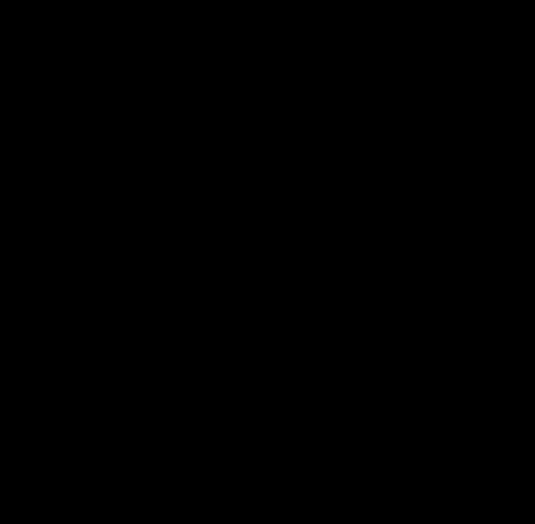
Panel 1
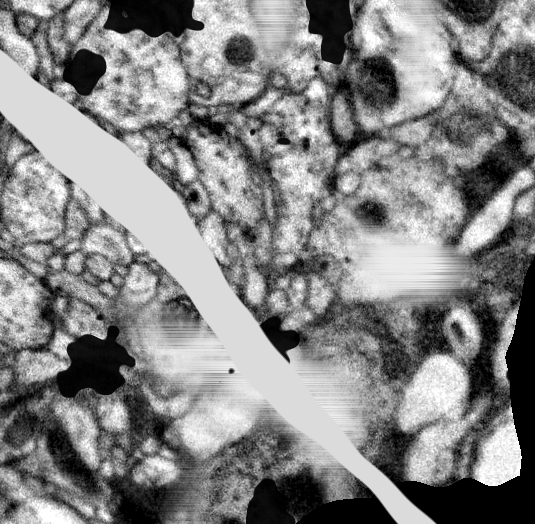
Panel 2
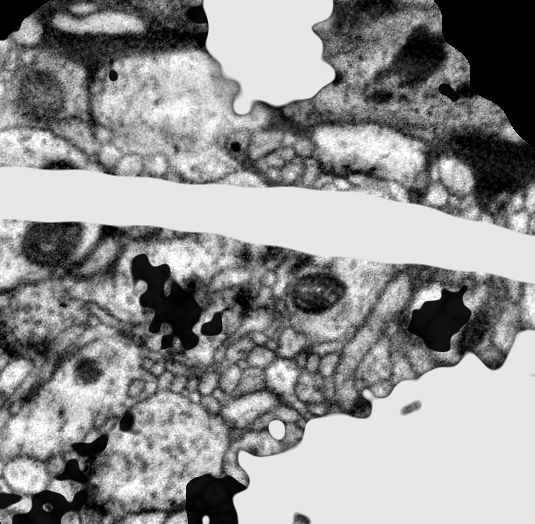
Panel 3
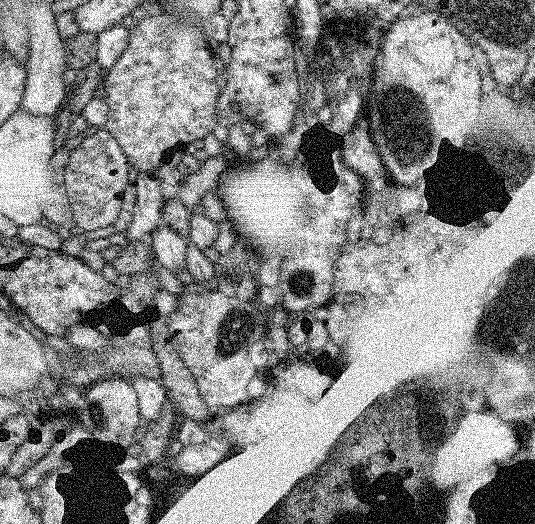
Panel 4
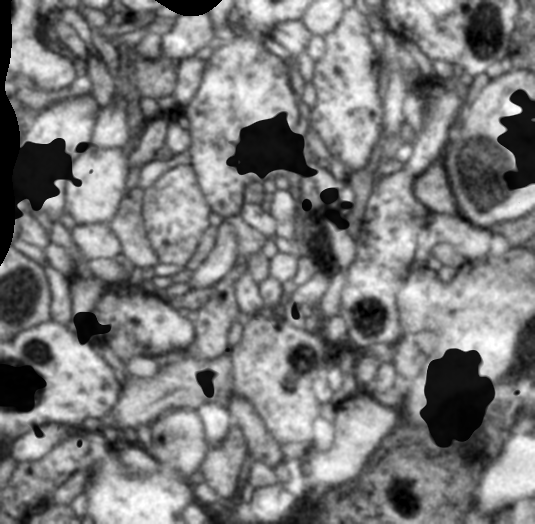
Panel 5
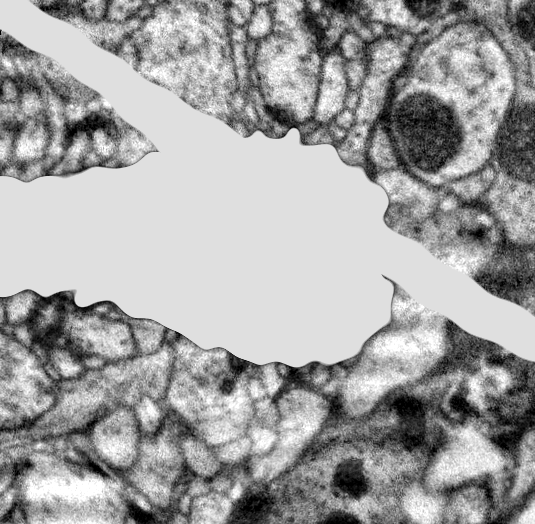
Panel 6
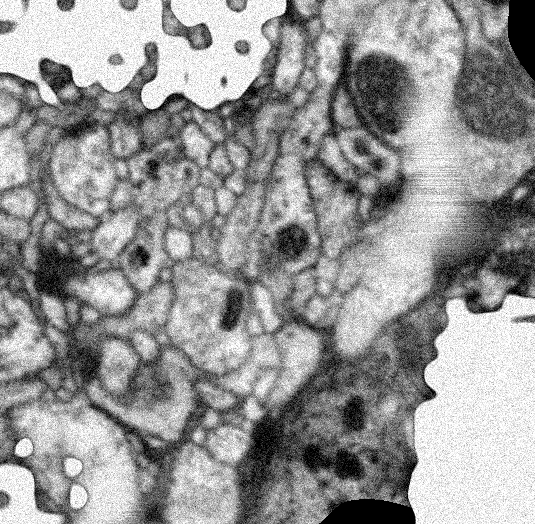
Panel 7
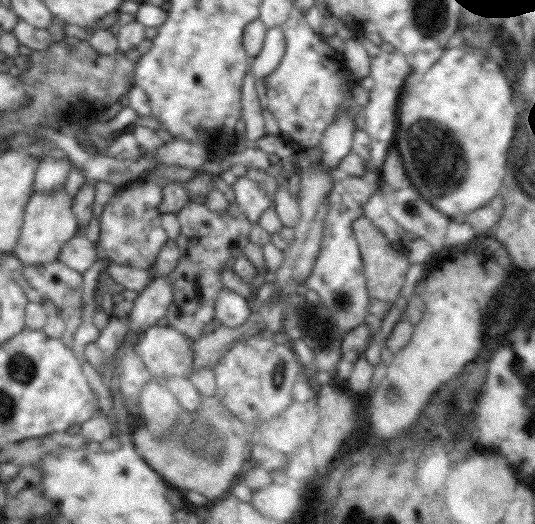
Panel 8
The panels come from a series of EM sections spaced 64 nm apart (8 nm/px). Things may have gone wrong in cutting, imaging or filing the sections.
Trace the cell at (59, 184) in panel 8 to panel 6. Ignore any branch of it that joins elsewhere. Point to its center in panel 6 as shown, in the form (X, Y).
(33, 141)

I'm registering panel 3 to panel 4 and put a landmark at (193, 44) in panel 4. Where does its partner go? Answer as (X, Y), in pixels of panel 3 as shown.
(102, 466)

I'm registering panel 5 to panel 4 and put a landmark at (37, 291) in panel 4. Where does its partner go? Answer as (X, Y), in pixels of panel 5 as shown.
(115, 326)

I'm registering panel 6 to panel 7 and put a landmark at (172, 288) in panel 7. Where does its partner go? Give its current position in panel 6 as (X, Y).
(176, 345)

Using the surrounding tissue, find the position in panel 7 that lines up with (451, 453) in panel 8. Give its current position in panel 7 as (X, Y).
(406, 390)

